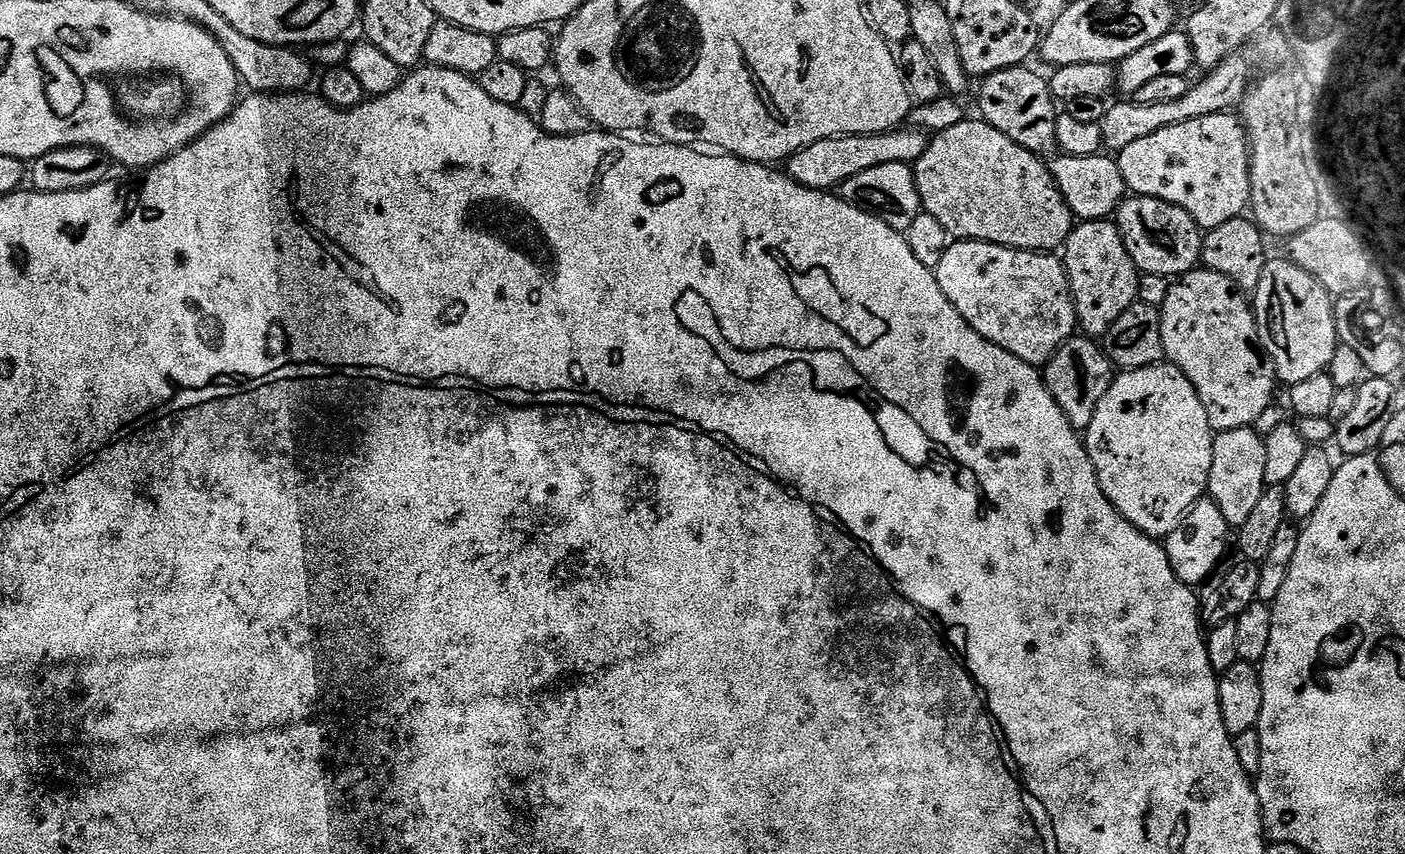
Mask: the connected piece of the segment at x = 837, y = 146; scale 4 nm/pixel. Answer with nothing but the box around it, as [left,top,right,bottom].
[786,126,929,192]

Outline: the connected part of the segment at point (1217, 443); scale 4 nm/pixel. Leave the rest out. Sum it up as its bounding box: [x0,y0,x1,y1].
[1207,427,1266,530]

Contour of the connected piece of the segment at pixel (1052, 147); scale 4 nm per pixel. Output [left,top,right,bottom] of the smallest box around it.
[979,66,1058,158]

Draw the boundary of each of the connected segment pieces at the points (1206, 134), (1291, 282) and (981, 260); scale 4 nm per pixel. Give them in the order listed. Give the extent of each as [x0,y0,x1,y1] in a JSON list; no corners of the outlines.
[[1118,111,1252,230],[1254,258,1338,386],[934,240,1077,364]]

